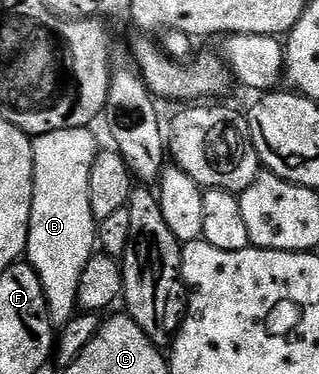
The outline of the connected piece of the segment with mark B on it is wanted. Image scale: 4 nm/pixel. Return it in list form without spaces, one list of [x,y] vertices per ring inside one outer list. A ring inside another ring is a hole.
[[[92,128],[51,131],[42,137],[33,137],[33,202],[29,220],[29,244],[27,261],[39,275],[47,299],[49,316],[58,326],[67,324],[78,308],[79,279],[83,279],[83,267],[92,259],[99,245],[99,222],[91,215],[91,167],[99,152],[97,137]]]

